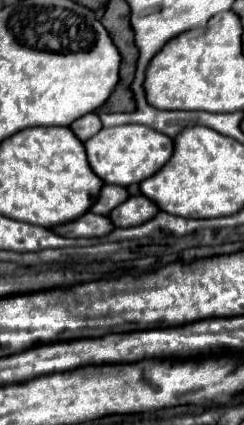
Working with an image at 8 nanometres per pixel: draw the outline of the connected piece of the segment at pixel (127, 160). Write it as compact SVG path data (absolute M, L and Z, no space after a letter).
M125 124L125 126L103 128L85 144L85 150L93 172L101 176L105 184L127 187L157 174L173 156L173 146L175 146L173 138L169 138L163 132L157 132L143 124Z

